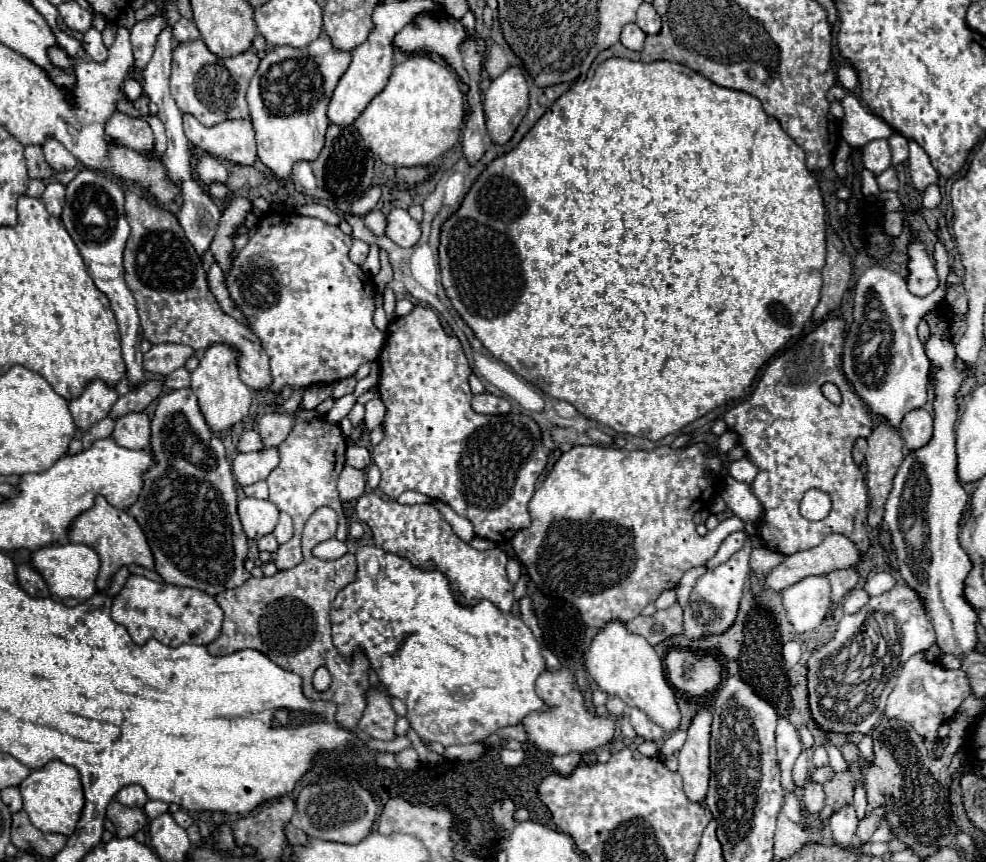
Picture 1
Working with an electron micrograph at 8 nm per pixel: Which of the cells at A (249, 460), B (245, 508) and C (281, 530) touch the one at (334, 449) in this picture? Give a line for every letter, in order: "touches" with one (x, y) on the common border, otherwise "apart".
A: touches (276, 465)
B: touches (273, 504)
C: touches (292, 526)

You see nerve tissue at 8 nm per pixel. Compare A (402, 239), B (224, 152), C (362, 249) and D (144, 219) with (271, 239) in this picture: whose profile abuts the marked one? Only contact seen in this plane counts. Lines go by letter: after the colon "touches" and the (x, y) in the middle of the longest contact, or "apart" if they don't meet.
A: apart
B: apart
C: touches (350, 258)
D: touches (266, 354)

